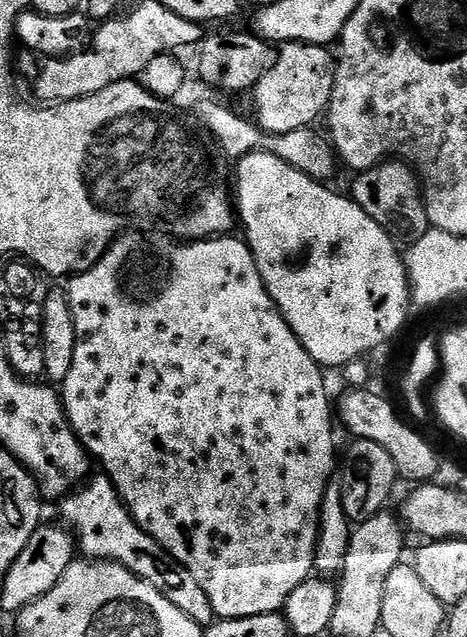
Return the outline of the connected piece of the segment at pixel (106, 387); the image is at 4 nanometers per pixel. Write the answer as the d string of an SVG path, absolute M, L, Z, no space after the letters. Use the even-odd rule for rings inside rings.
M121 235L108 246L94 267L77 273L67 282L70 311L74 315L74 363L62 382L64 414L93 462L101 465L103 476L116 484L120 498L132 517L167 553L172 553L206 591L217 618L238 619L279 613L290 591L313 576L316 544L320 534L320 508L338 465L336 433L332 430L334 405L328 402L321 366L302 347L286 319L272 302L254 263L248 242L236 235L209 237L207 241L147 245L136 237Z

